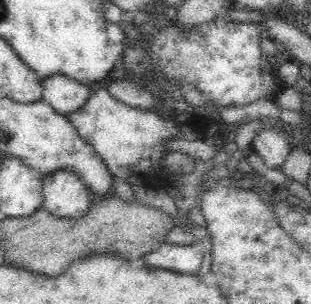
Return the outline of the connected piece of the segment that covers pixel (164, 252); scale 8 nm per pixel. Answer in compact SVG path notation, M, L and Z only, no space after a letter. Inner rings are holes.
M208 237L203 240L194 239L187 245L164 242L143 258L150 267L164 267L178 273L196 273L201 269L204 256L210 249Z

